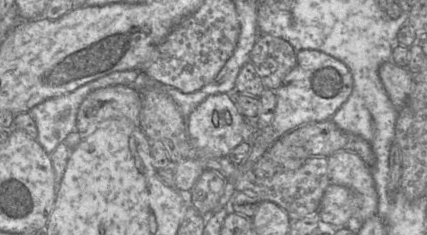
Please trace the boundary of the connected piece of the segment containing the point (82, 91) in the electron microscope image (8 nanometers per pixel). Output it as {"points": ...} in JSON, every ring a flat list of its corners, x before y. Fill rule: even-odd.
{"points":[[125,70,113,72,104,77,88,82,78,87,72,92,47,99,41,102,40,104,34,106,29,111,29,114,36,123,38,131,37,141,39,142,39,144,50,155,56,149,56,147,65,140,68,134,70,134,73,131,77,131,77,112,81,103,87,97,88,94,97,89,109,86,132,85,137,79,138,74,138,70]]}

